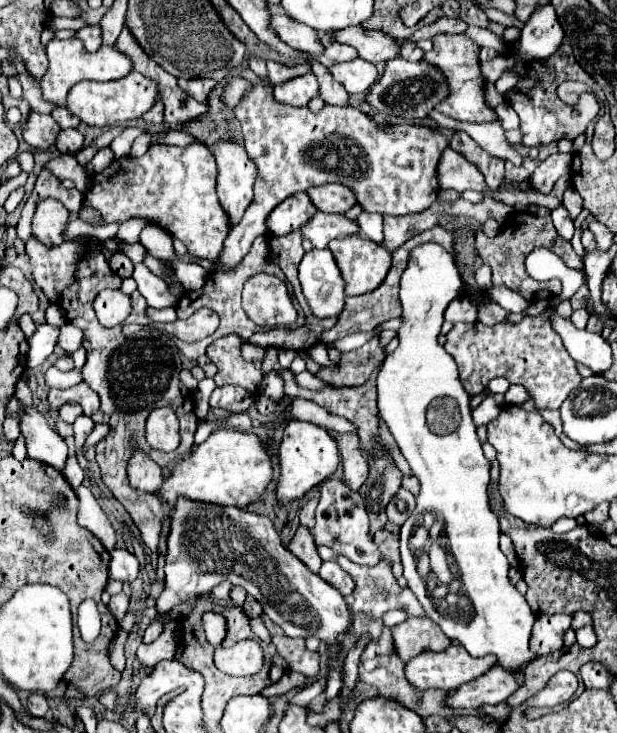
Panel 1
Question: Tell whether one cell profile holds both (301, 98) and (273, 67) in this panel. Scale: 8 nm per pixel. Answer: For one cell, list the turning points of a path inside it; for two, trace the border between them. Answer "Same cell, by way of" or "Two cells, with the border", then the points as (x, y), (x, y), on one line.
Two cells, with the border (275, 86), (288, 81), (288, 79), (311, 72)

